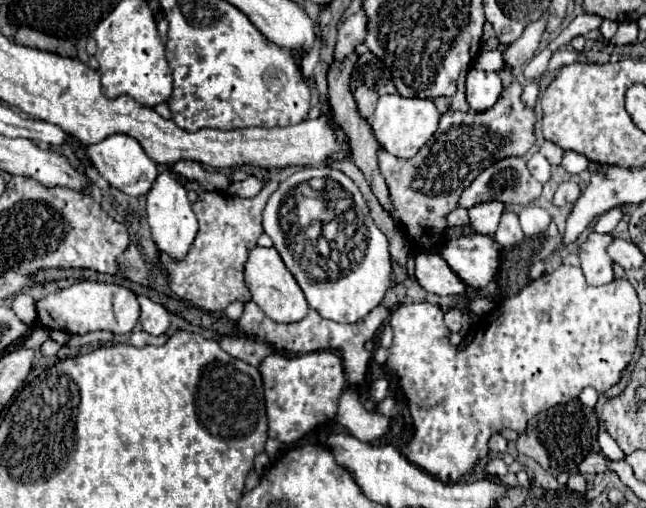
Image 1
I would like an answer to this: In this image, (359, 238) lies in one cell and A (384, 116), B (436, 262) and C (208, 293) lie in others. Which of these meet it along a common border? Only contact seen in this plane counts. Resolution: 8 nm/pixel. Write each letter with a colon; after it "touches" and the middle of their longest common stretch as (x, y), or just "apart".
A: apart
B: apart
C: touches (266, 203)

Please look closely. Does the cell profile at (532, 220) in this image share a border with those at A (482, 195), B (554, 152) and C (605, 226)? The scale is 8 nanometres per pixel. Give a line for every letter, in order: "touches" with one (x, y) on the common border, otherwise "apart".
A: touches (527, 204)
B: apart
C: apart

